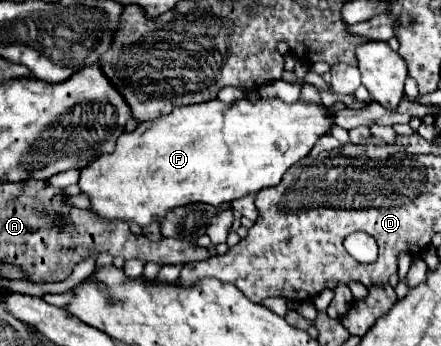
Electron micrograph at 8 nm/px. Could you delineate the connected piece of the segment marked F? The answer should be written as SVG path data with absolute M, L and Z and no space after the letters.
M243 98L235 100L233 104L209 100L193 106L179 106L173 108L173 112L167 116L141 122L133 132L123 132L117 140L115 152L101 154L97 160L79 170L79 188L89 198L89 210L99 218L107 222L135 222L145 228L151 222L161 220L165 212L177 206L195 202L219 206L223 202L255 194L261 188L277 186L283 174L295 162L305 158L317 138L327 134L329 128L329 112L307 102L285 104L277 98L259 98L255 102L249 102Z

